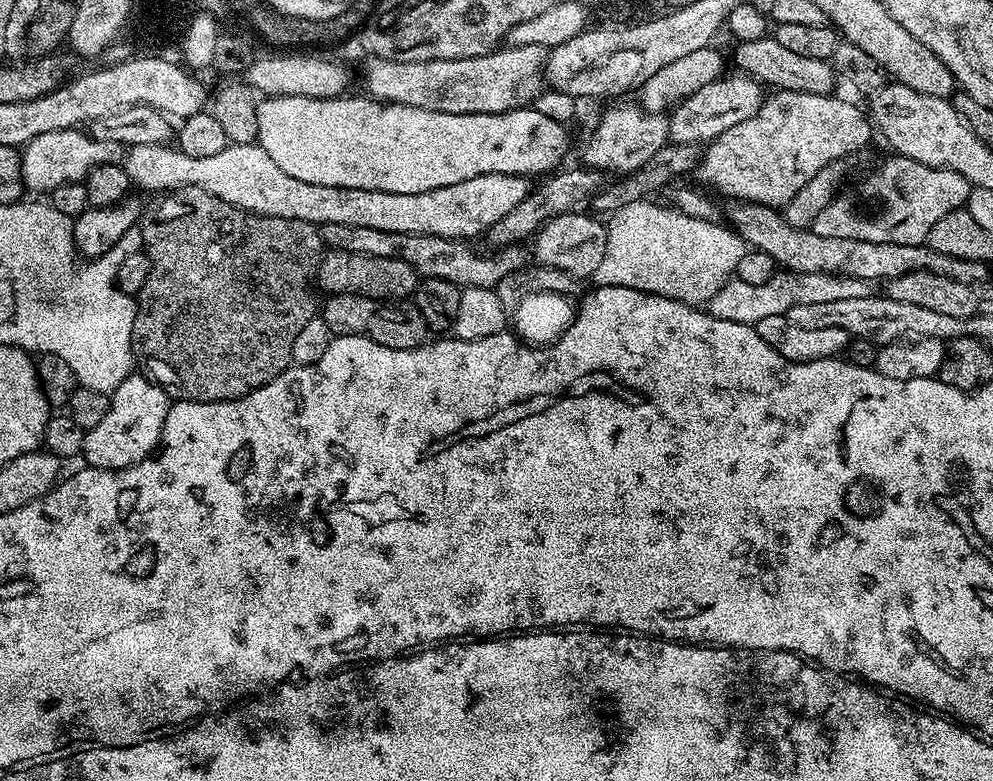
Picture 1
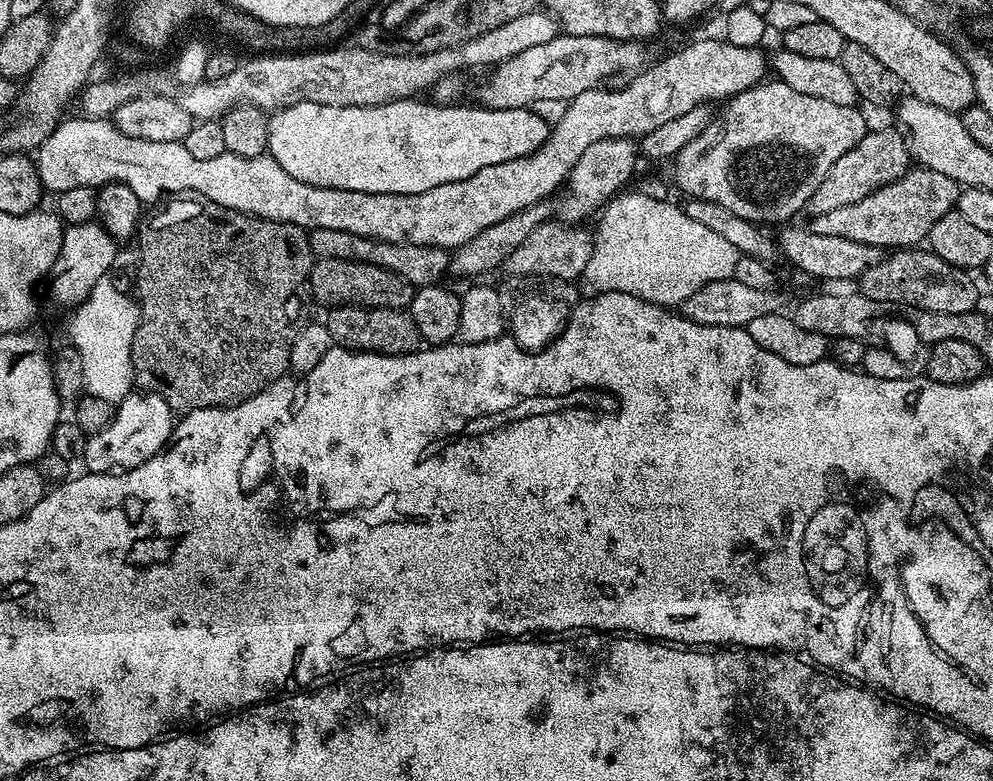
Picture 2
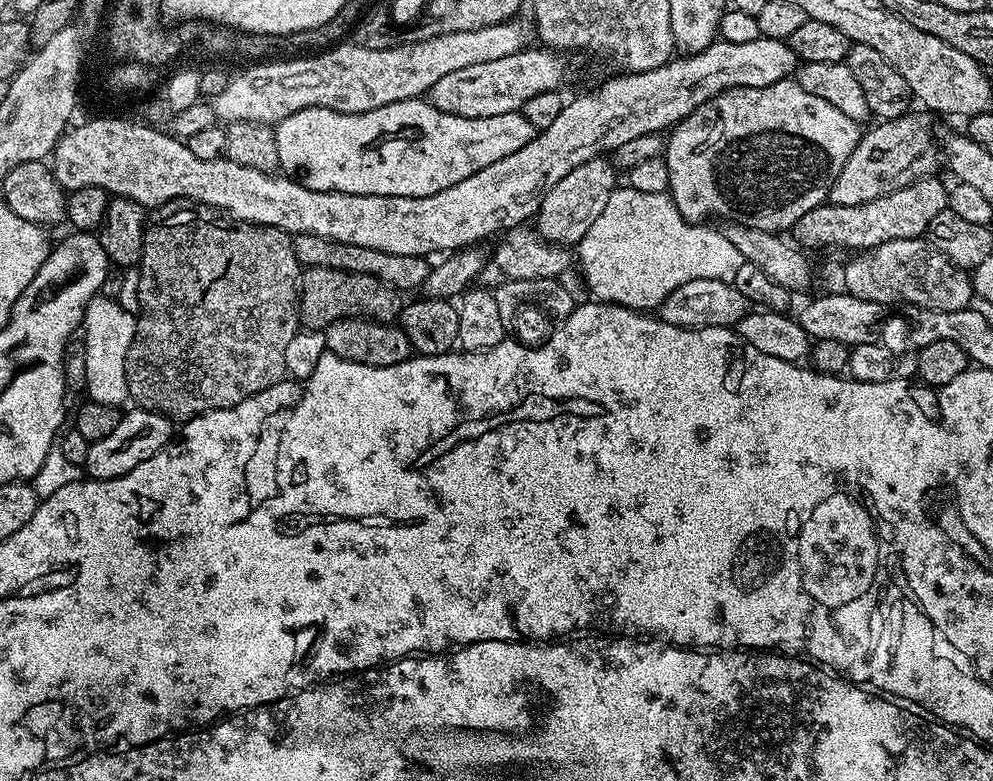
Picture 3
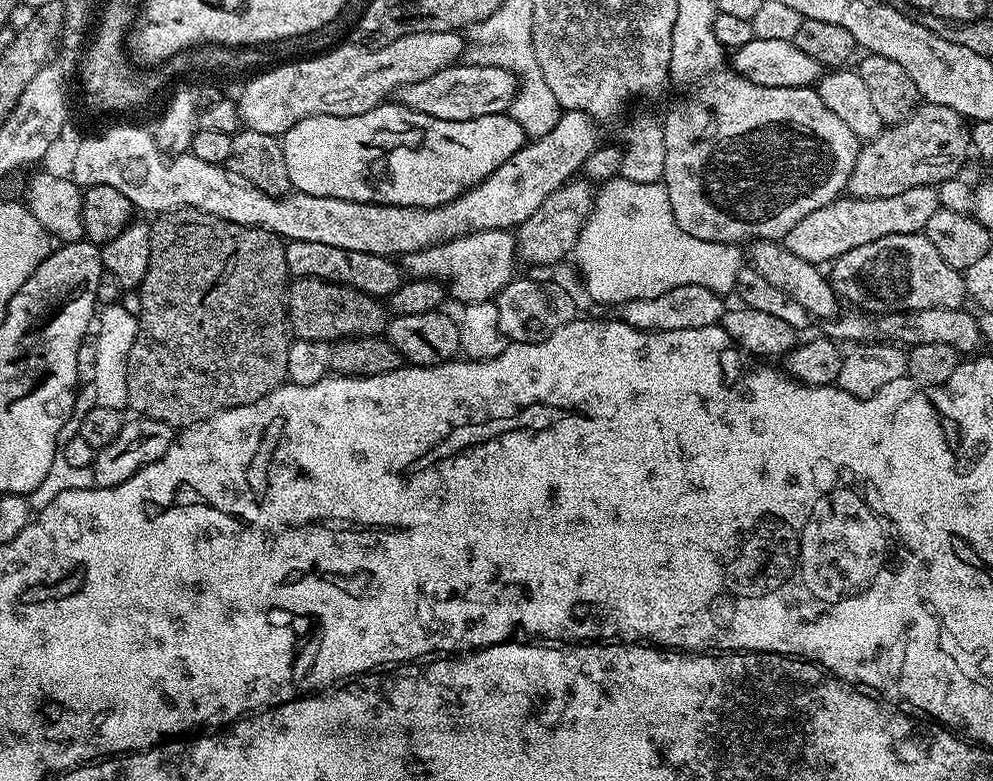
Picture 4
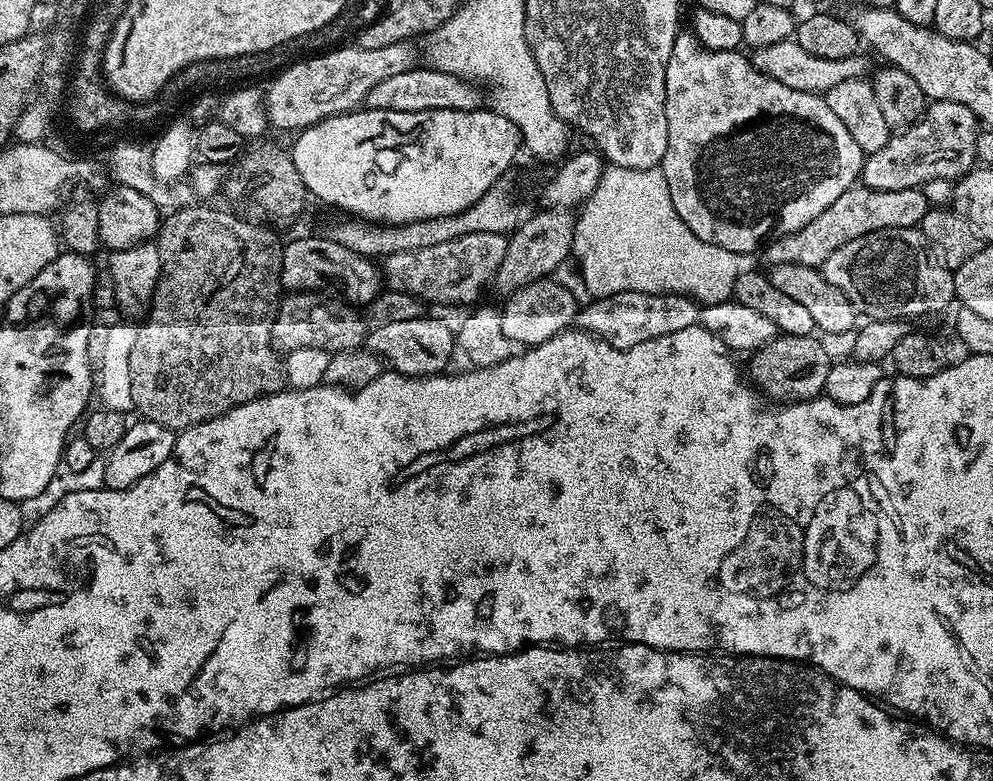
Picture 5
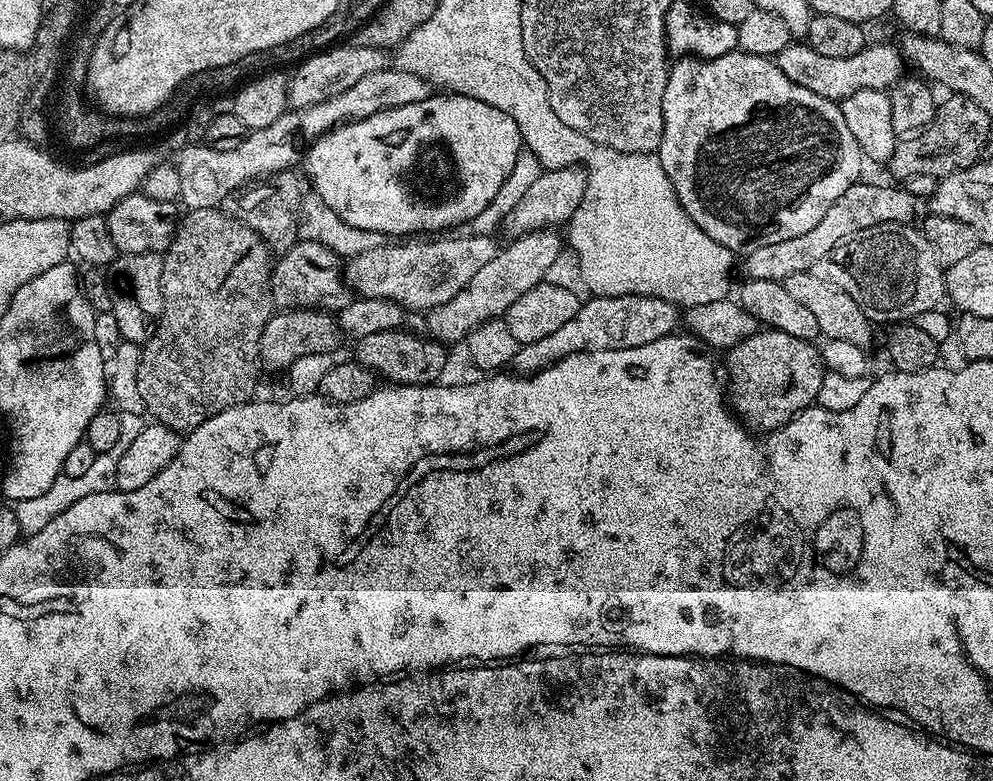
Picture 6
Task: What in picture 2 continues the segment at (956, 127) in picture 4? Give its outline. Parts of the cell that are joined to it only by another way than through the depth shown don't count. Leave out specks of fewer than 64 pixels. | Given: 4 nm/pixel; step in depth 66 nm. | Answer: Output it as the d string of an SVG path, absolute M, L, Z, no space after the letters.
M893 127L892 129L871 129L863 136L862 141L858 142L858 145L848 150L846 154L842 154L842 157L838 158L834 166L830 168L830 173L819 184L818 190L808 199L805 213L815 218L831 210L838 210L842 206L860 202L874 190L904 176L909 166L907 144L897 129Z

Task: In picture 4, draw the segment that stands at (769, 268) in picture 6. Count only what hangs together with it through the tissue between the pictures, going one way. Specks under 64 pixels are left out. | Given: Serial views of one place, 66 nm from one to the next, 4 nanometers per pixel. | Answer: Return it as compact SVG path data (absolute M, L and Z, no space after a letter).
M926 185L888 198L837 198L814 210L814 214L806 214L802 222L795 224L794 230L784 235L782 243L790 254L798 254L798 258L806 258L806 262L817 266L828 266L846 254L846 250L854 250L854 246L863 246L865 242L874 242L874 238L882 238L886 234L923 232L926 222L930 222L930 217L940 207L936 188Z

